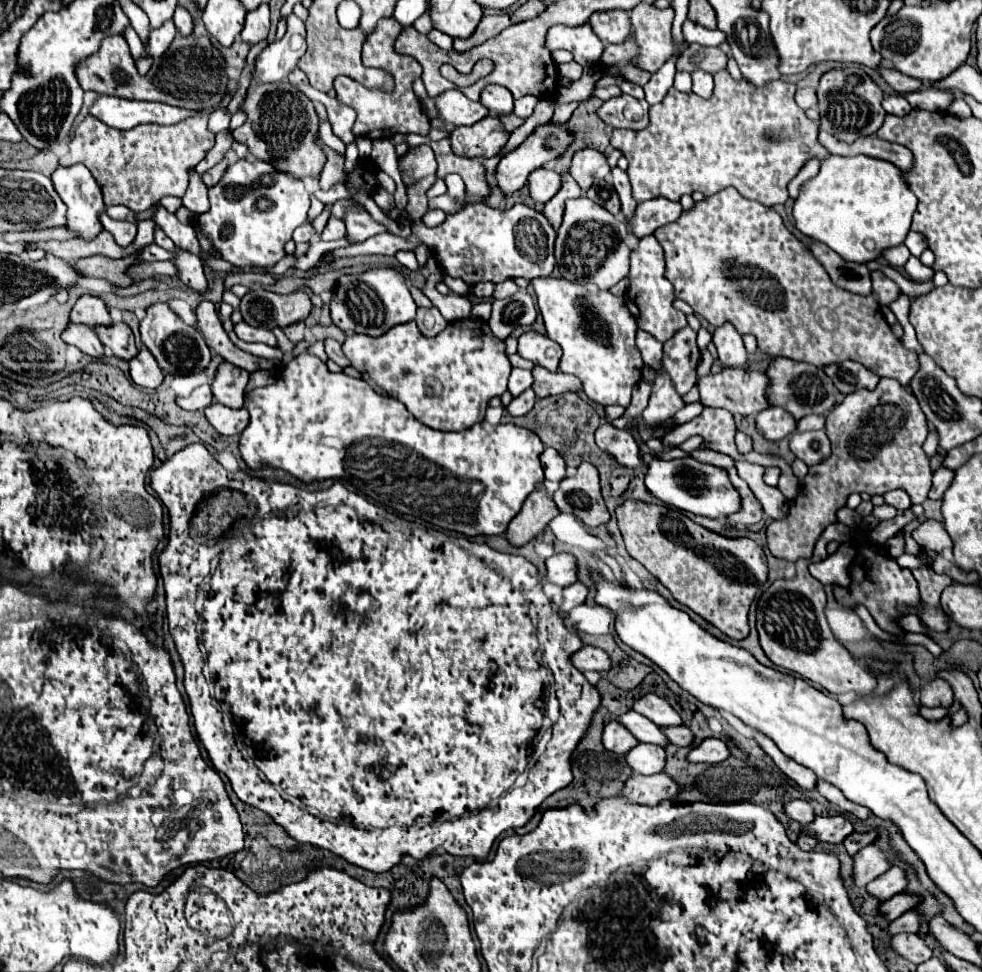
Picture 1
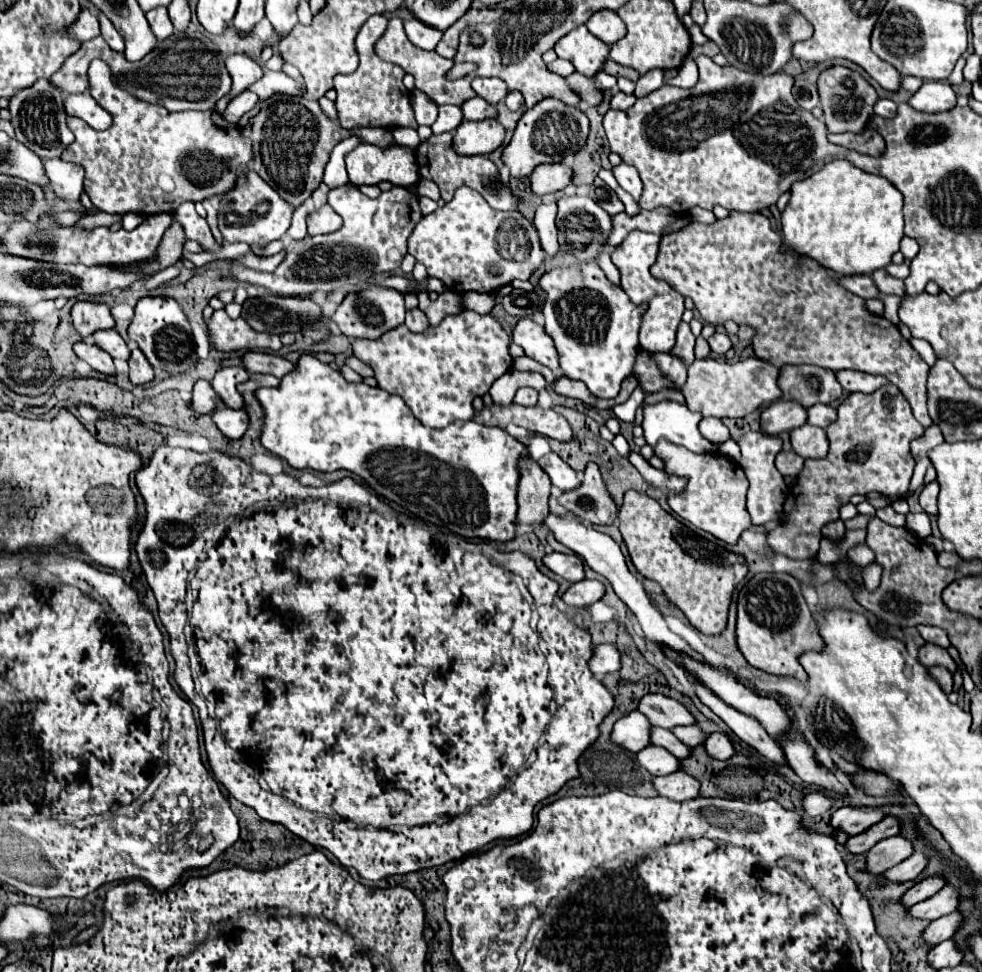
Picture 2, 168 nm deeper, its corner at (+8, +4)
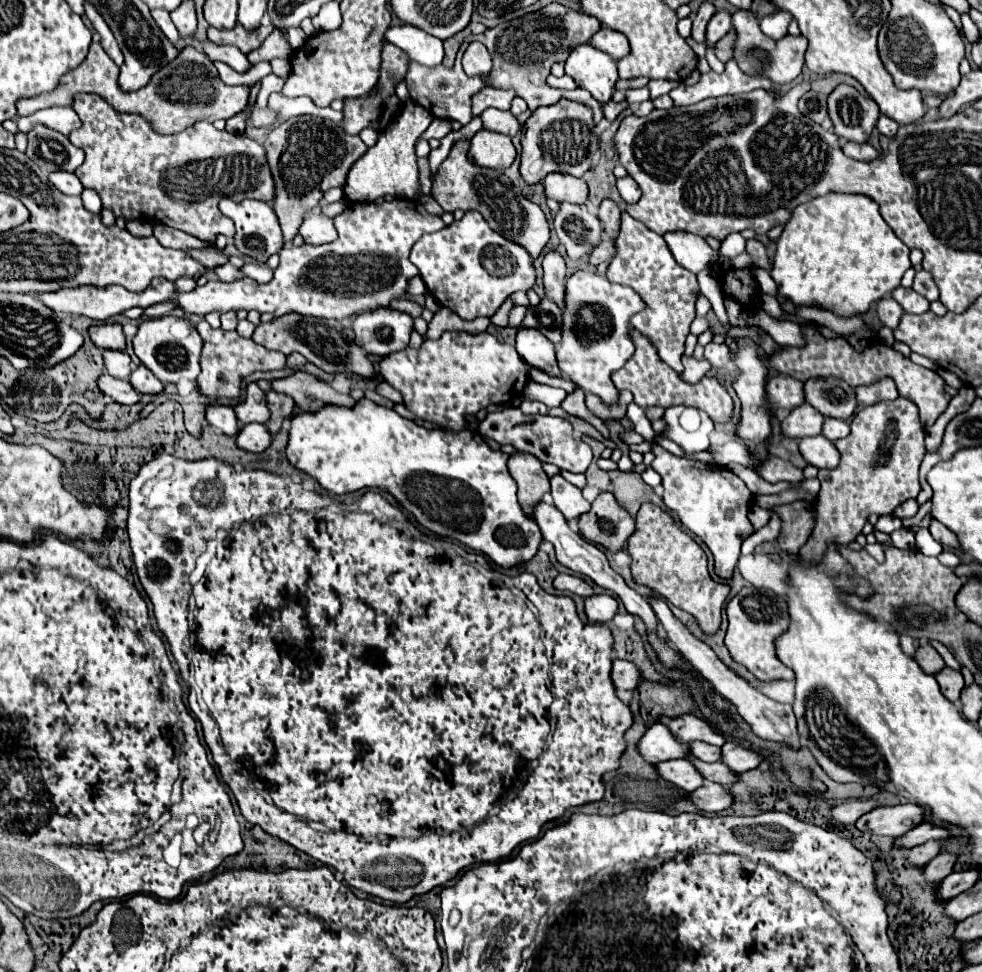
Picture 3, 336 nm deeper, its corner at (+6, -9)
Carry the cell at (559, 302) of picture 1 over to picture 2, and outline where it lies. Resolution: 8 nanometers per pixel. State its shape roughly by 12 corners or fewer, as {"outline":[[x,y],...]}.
{"outline":[[597,263],[541,277],[561,369],[613,399],[645,307]]}

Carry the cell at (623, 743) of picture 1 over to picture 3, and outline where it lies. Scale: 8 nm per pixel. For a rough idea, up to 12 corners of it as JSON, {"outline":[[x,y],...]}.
{"outline":[[659,722],[647,728],[637,748],[649,764],[685,758],[689,746]]}

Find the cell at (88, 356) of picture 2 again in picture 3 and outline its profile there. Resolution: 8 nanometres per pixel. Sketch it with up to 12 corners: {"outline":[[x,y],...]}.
{"outline":[[107,372],[97,378],[103,394],[121,404],[139,402],[129,382],[115,380]]}

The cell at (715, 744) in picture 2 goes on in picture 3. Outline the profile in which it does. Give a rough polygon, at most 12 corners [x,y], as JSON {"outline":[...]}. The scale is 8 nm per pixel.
{"outline":[[725,742],[721,762],[733,772],[761,764],[761,756],[737,742]]}

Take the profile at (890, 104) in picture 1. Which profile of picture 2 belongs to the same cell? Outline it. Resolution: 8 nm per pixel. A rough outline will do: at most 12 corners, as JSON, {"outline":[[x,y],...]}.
{"outline":[[891,99],[875,103],[875,115],[889,119],[895,115],[897,105]]}

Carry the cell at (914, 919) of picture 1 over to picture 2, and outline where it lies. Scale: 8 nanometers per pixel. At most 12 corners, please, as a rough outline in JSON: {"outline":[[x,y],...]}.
{"outline":[[955,887],[909,909],[913,917],[933,921],[953,913],[961,901]]}

